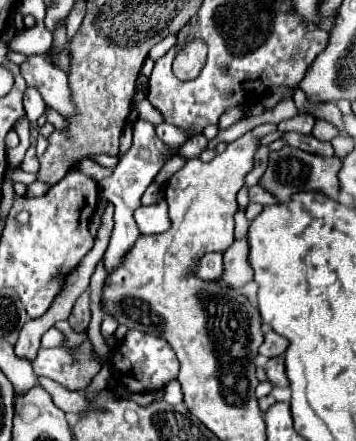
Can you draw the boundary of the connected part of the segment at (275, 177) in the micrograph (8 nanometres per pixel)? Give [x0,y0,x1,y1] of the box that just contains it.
[258,146,340,202]

